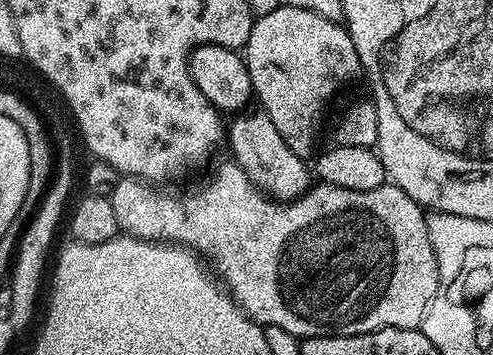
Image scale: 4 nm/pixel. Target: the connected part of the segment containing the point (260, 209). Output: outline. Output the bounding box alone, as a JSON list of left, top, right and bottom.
[110,158,440,338]

